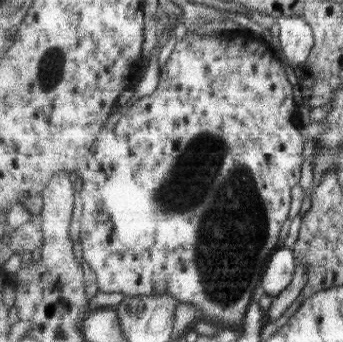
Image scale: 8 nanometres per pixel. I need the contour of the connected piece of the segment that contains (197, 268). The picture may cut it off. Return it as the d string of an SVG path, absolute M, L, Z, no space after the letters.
M190 30L182 41L178 42L173 54L167 61L166 65L162 68L161 82L158 90L151 96L144 96L137 100L129 111L121 117L120 122L116 124L112 129L105 130L98 138L98 143L94 147L94 154L90 162L86 161L84 167L80 168L78 176L84 176L84 183L82 189L83 200L86 200L84 204L84 217L81 219L81 237L83 244L83 254L92 263L92 267L98 271L98 280L100 282L100 288L102 291L108 292L125 292L128 295L140 296L140 295L174 295L178 296L184 303L198 304L204 311L204 315L209 318L214 318L219 321L225 321L226 323L240 323L244 322L247 318L249 308L254 303L254 292L258 288L263 286L263 280L267 274L267 270L270 266L271 260L275 252L282 248L282 225L284 222L290 220L290 214L292 214L292 192L294 192L294 186L298 186L302 182L302 170L304 170L304 162L306 162L306 136L302 134L302 128L296 126L296 118L298 116L298 100L296 100L296 90L294 90L294 84L290 82L290 76L286 72L286 66L282 59L278 60L274 50L260 42L260 40L254 40L254 42L246 42L242 38L214 38L214 35L200 36L195 30Z

